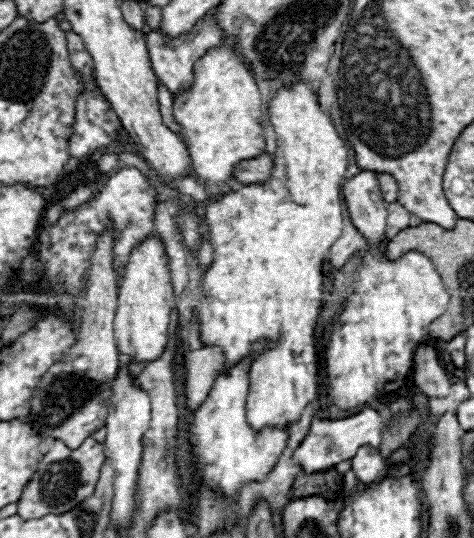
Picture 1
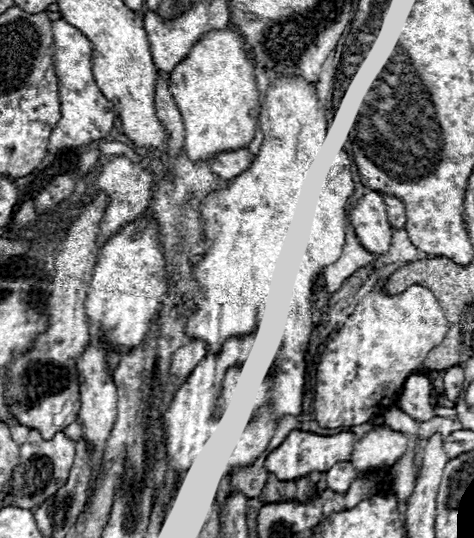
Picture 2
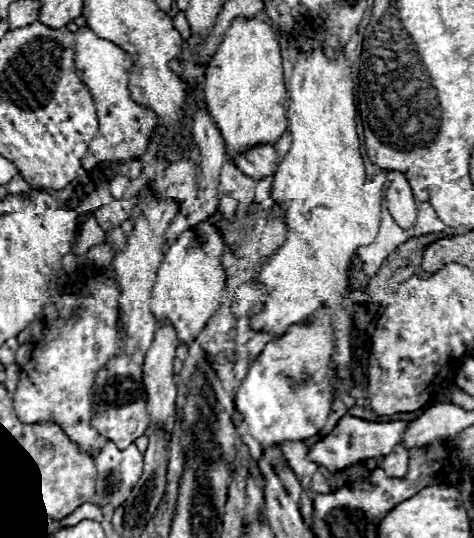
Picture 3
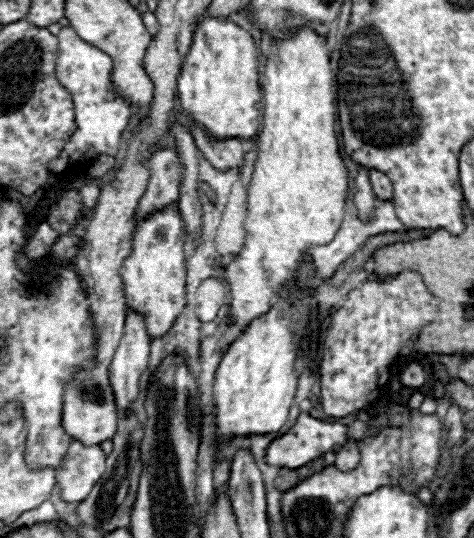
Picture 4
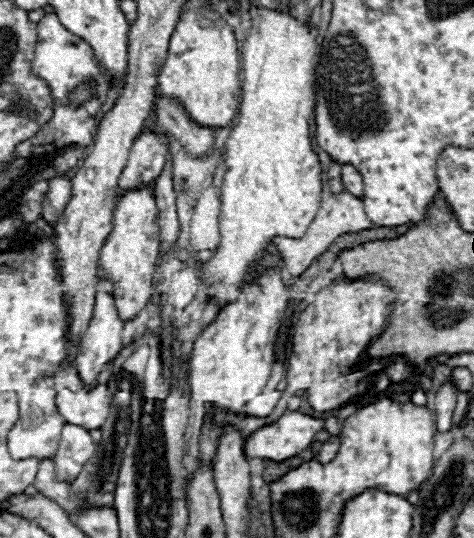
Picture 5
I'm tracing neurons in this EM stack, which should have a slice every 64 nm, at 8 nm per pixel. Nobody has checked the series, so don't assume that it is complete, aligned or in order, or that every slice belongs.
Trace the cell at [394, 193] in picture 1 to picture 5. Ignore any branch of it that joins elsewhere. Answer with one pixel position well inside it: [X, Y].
[352, 180]

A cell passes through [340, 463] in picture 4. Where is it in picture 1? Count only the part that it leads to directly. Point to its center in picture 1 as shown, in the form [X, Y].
[367, 464]

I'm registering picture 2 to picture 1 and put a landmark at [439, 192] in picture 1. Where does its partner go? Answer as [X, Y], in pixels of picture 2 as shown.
[454, 225]

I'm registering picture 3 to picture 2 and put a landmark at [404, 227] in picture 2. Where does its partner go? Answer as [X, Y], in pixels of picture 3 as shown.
[432, 204]

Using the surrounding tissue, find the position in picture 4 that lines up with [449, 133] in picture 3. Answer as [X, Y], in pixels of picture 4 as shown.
[435, 134]

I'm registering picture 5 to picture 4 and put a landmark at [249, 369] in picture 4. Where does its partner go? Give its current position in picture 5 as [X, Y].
[217, 362]

